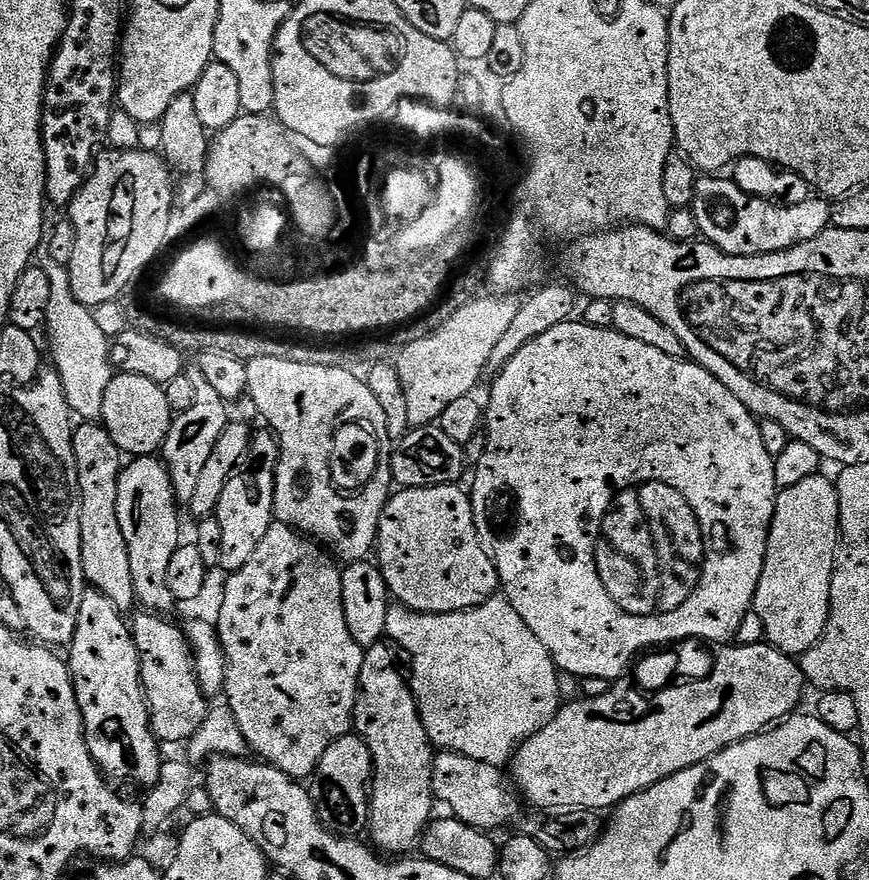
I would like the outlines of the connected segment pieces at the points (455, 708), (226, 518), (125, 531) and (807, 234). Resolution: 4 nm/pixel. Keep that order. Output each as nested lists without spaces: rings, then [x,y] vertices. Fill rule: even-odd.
[[[352,562],[343,569],[342,602],[350,634],[354,634],[356,641],[367,650],[381,643],[385,639],[384,631],[388,631],[387,639],[397,649],[405,648],[412,655],[412,693],[416,695],[422,726],[426,726],[426,734],[437,749],[457,752],[478,762],[504,766],[523,747],[525,740],[538,734],[538,730],[545,728],[560,711],[560,672],[554,658],[550,650],[538,642],[534,630],[522,622],[522,614],[518,614],[503,595],[491,596],[485,604],[470,610],[433,616],[411,612],[403,606],[395,606],[388,612],[388,600],[388,584],[375,563]]]
[[[257,431],[246,457],[246,467],[237,471],[226,482],[221,500],[217,502],[214,519],[222,526],[222,558],[220,568],[231,574],[246,566],[258,550],[258,542],[266,538],[266,530],[277,515],[274,506],[276,494],[276,467],[280,461],[280,443],[271,431]]]
[[[141,456],[125,467],[118,482],[118,524],[122,526],[122,536],[126,538],[130,554],[130,572],[134,574],[134,588],[137,601],[145,604],[145,609],[156,614],[168,614],[174,607],[172,591],[168,588],[166,570],[170,566],[170,558],[174,558],[174,550],[182,543],[180,537],[180,512],[178,509],[176,488],[172,485],[171,474],[163,459],[156,456]]]
[[[704,174],[697,179],[691,211],[700,227],[700,236],[726,254],[761,256],[784,252],[787,248],[822,234],[830,227],[830,204],[827,199],[811,198],[800,205],[773,202],[771,199],[751,200],[732,178],[716,179],[720,178],[712,174]]]

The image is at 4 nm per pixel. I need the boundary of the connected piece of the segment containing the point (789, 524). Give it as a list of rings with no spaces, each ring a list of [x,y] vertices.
[[[817,474],[806,478],[806,482],[798,482],[798,486],[779,489],[762,578],[756,591],[754,616],[764,627],[763,639],[793,658],[803,657],[824,637],[832,613],[832,575],[836,572],[838,553],[842,548],[840,495],[833,477],[824,475]]]

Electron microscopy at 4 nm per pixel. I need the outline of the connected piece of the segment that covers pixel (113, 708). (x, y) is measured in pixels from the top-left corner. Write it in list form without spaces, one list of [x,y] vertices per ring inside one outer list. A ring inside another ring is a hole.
[[[85,587],[82,594],[82,610],[70,651],[72,657],[67,657],[66,663],[82,710],[84,737],[94,762],[105,777],[113,781],[129,780],[132,784],[141,784],[144,790],[151,790],[160,781],[162,744],[152,733],[148,698],[140,677],[140,652],[129,621],[106,594],[94,587]]]

